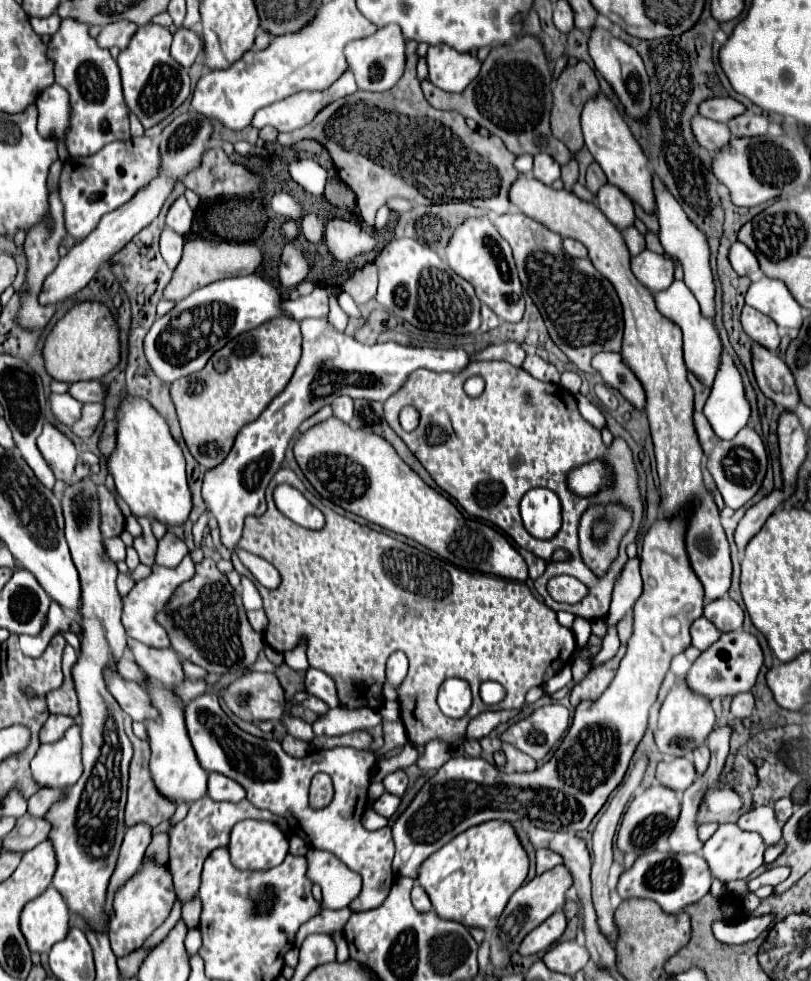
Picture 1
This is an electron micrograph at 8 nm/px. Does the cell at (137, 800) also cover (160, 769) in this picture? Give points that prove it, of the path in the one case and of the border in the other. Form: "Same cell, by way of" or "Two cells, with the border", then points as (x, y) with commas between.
Two cells, with the border (148, 741), (148, 745), (150, 745), (148, 765), (150, 779), (153, 779), (156, 791), (170, 801), (170, 803), (175, 803), (176, 805)

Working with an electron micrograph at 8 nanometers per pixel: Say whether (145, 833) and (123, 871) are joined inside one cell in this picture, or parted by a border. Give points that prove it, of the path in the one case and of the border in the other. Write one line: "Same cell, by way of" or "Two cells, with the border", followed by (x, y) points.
Same cell, by way of (135, 839)

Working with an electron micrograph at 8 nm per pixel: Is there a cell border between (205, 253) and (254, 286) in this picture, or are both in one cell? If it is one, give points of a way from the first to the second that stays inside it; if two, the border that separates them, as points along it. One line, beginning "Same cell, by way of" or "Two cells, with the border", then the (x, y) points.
Two cells, with the border (175, 303), (189, 296), (191, 292), (203, 288), (207, 284), (212, 284), (217, 280), (256, 273)

